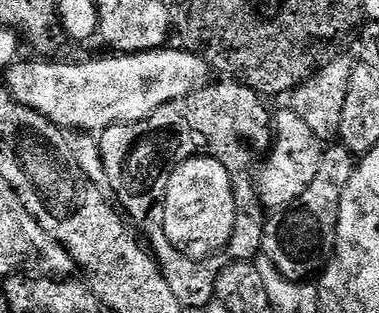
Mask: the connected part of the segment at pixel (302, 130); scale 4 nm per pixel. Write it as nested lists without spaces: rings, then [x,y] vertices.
[[[288,107],[282,109],[280,114],[275,114],[271,149],[263,158],[259,166],[260,174],[256,177],[256,193],[268,211],[286,208],[294,203],[294,199],[298,199],[298,195],[302,195],[302,191],[306,191],[306,187],[310,187],[322,156],[321,142],[310,129]]]

